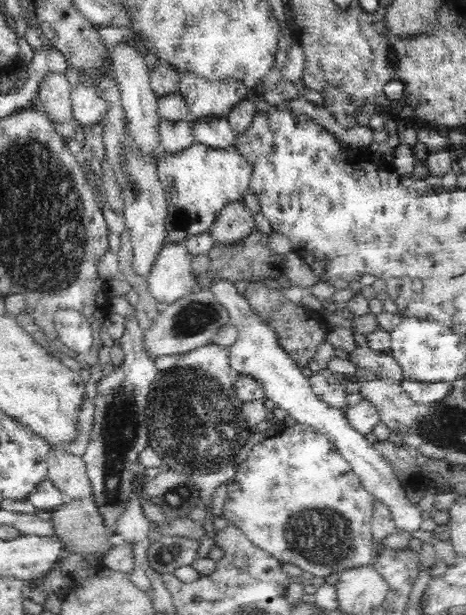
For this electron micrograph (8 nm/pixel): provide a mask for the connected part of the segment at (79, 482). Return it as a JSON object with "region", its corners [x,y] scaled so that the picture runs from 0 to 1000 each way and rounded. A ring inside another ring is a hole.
{"region":[[[107,727],[105,780],[148,813],[202,815],[202,795],[187,774],[182,750],[142,732]]]}

